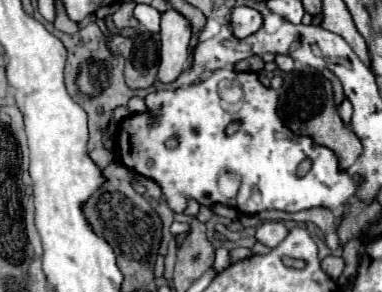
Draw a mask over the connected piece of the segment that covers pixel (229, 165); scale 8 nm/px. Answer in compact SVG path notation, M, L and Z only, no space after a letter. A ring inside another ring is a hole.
M223 69L215 71L209 79L193 83L189 87L179 87L173 91L163 89L163 91L149 93L145 97L145 105L151 111L151 115L135 113L135 115L125 117L119 125L119 147L117 147L119 163L123 163L127 169L131 169L147 179L153 179L161 187L163 197L173 213L183 213L187 209L189 199L195 199L197 203L207 205L207 207L211 207L215 203L225 203L243 215L255 215L265 209L297 213L297 211L305 211L305 209L313 209L313 207L325 207L325 209L335 211L335 209L343 207L355 195L355 191L359 187L359 179L351 177L347 171L343 171L339 167L339 159L331 149L317 145L307 135L295 135L291 129L285 127L285 123L277 111L277 101L279 101L277 91L271 87L263 87L257 79L257 73L237 73L237 71L233 73L233 79L243 83L243 91L245 91L243 107L235 115L225 113L217 105L217 83L221 81L221 75L223 75ZM231 121L239 121L241 129L233 135L225 135L225 127ZM171 137L177 137L177 141L179 141L175 149L165 147L165 141ZM303 159L311 159L313 165L311 165L311 171L303 179L297 179L295 171ZM221 171L237 173L241 177L241 189L235 199L221 197L221 193L217 189L217 179L219 179Z

